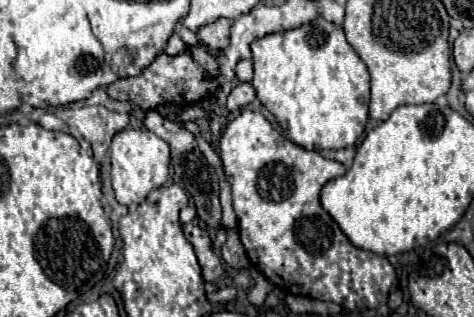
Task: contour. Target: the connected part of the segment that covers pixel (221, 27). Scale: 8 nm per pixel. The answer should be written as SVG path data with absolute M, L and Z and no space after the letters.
M217 19L215 23L201 27L197 31L197 37L205 47L219 51L219 49L225 49L229 45L229 27L231 27L229 19Z

